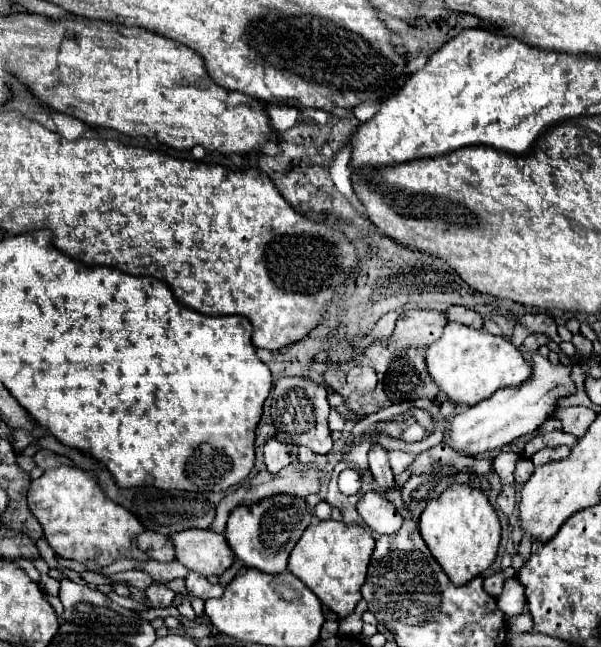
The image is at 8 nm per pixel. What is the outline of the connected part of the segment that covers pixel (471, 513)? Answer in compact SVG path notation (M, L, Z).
M455 483L441 497L431 499L421 513L419 527L429 551L457 587L467 585L473 577L487 571L497 557L501 541L497 513L483 491L473 489L471 485Z

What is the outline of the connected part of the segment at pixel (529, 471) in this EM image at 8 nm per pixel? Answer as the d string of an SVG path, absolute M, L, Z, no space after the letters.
M521 457L521 459L517 461L517 467L515 467L515 481L517 481L517 483L525 483L525 481L533 475L533 471L535 471L535 465L531 463L531 459Z

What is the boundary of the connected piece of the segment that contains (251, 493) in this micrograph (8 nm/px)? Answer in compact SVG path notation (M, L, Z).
M307 465L287 467L287 469L281 469L279 473L269 473L267 469L263 469L247 485L241 485L237 489L229 491L221 499L221 503L217 505L217 515L215 515L215 521L213 521L211 529L217 531L217 533L223 533L225 525L227 525L227 517L229 517L233 507L237 507L237 505L253 505L253 503L261 501L263 497L271 497L275 493L289 493L289 495L297 495L297 497L307 497L311 493L319 493L319 469L317 467L307 467Z

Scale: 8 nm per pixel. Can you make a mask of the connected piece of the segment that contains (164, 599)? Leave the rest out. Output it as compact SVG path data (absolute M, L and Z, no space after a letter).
M153 583L151 587L147 587L145 595L153 607L169 607L175 597L175 593L167 585L161 585L161 583Z

